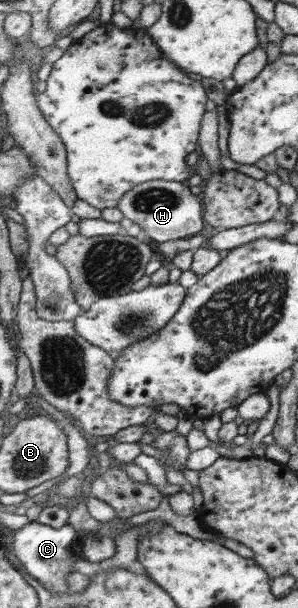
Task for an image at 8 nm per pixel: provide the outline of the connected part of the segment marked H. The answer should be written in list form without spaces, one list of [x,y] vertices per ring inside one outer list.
[[[149,181],[136,186],[128,192],[118,207],[127,219],[137,224],[149,236],[150,240],[158,243],[185,240],[185,236],[197,235],[203,228],[201,220],[201,204],[197,196],[193,196],[181,182]]]

